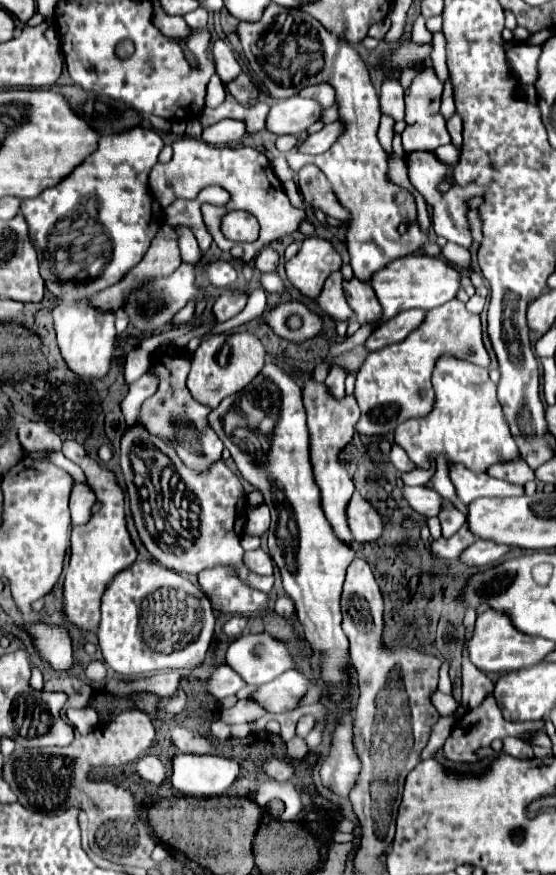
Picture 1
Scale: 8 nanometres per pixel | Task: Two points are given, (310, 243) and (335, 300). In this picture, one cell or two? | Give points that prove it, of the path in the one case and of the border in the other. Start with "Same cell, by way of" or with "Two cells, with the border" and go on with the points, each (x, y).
Two cells, with the border (316, 298), (319, 296), (320, 290), (323, 288), (323, 285), (325, 284), (325, 279), (327, 279), (327, 277), (333, 271), (341, 270)

